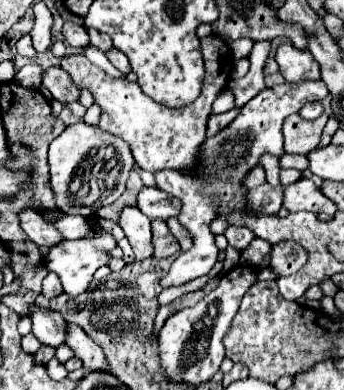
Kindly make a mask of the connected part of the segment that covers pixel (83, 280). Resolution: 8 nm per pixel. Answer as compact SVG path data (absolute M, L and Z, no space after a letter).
M92 230L88 234L88 238L80 238L80 240L64 240L64 244L58 244L56 248L50 248L50 254L46 256L46 266L58 274L62 288L66 294L70 296L80 296L82 292L88 290L90 280L94 276L94 272L106 264L108 260L108 252L116 248L116 240L112 238L112 234L104 232L104 230Z

